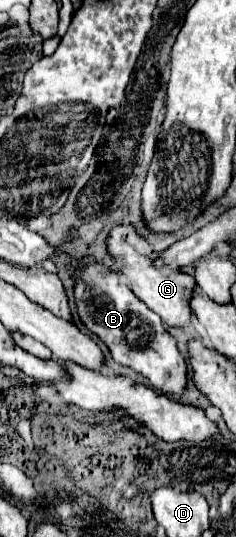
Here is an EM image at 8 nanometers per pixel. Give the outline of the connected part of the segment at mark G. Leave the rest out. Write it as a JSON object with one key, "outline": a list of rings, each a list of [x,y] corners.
{"outline":[[[129,223],[115,225],[107,237],[107,251],[111,253],[111,257],[115,261],[121,259],[119,273],[127,277],[131,291],[141,301],[145,301],[147,307],[151,307],[163,319],[163,323],[167,323],[171,327],[185,327],[191,323],[189,297],[195,289],[193,277],[183,273],[181,269],[157,269],[157,267],[153,267],[153,261],[159,257],[159,253],[153,249],[153,245],[147,239],[143,239],[137,233],[135,225],[129,225]]]}

